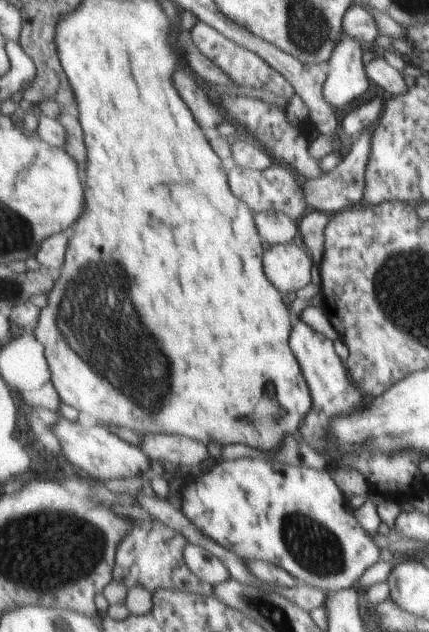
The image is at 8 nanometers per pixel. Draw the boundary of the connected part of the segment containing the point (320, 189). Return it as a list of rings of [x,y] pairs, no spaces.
[[[373,129],[370,131],[371,133],[369,131],[363,132],[362,136],[351,146],[343,161],[330,172],[323,174],[316,180],[309,180],[303,183],[308,208],[335,214],[350,207],[361,205],[359,202],[362,200],[362,195],[364,194],[366,167],[372,146],[372,133],[374,132]]]

